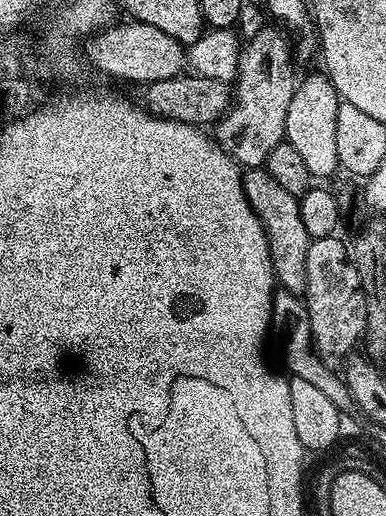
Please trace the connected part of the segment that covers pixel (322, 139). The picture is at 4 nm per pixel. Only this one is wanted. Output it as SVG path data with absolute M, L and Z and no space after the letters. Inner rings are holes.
M326 74L307 76L295 85L293 102L289 102L289 114L285 114L285 140L301 154L305 166L309 166L312 178L331 176L340 171L337 158L337 110L341 99L333 82Z

